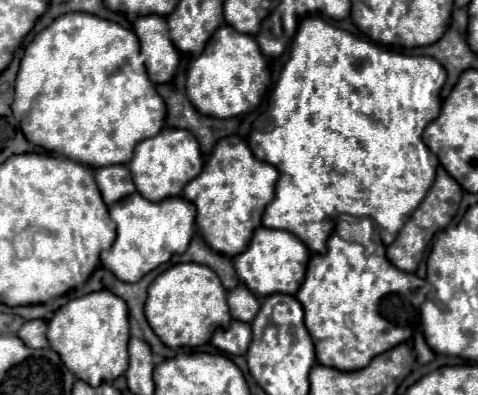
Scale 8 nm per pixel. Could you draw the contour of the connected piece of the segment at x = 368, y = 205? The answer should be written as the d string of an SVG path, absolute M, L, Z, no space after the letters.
M310 16L303 19L301 25L299 25L299 31L297 31L297 35L295 35L295 39L291 43L291 57L289 57L287 65L283 67L281 77L279 77L279 81L277 81L277 85L273 89L271 101L269 101L269 109L267 109L269 125L265 129L255 129L249 135L249 147L251 147L253 155L259 161L265 161L265 163L273 165L279 171L275 197L273 197L273 201L267 205L267 209L263 213L263 225L265 227L283 229L283 231L291 231L293 235L299 235L299 239L303 239L303 243L307 243L307 247L311 247L311 251L315 251L315 253L327 251L327 239L335 231L337 217L343 215L343 213L353 215L353 217L371 217L375 221L381 241L386 246L393 243L405 229L415 229L415 223L429 229L429 217L425 217L419 207L421 207L421 203L425 203L425 197L427 197L425 193L429 191L429 187L431 187L431 183L435 179L439 159L423 143L421 135L423 135L425 125L439 115L439 109L441 109L441 97L439 95L441 95L441 87L443 87L445 79L447 79L447 73L445 73L443 65L437 63L433 57L401 55L400 52L390 48L381 49L379 45L375 45L371 41L365 41L365 39L359 39L357 35L353 35L349 31L335 29L333 25L319 16Z

